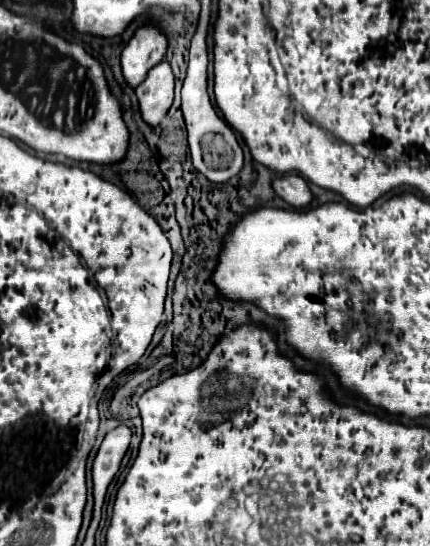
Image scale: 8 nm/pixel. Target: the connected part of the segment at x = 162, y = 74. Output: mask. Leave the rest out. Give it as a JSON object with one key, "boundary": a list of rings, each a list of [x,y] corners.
{"boundary":[[[167,61],[149,71],[149,77],[135,91],[141,117],[147,125],[157,127],[173,105],[173,73]]]}

